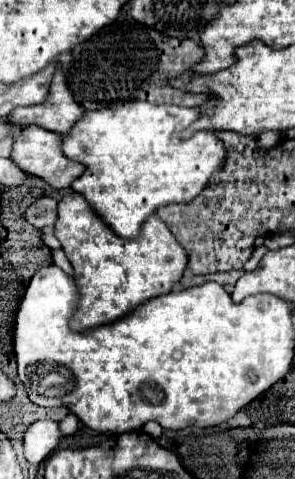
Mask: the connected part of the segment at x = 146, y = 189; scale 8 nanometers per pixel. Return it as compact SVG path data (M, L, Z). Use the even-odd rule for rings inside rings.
M140 100L128 102L128 104L124 104L124 106L116 106L116 108L104 108L104 110L90 110L90 112L86 112L84 118L80 118L80 122L76 122L76 126L72 126L72 130L62 136L62 152L64 152L68 158L72 158L74 162L80 162L80 164L86 166L84 174L72 182L72 190L78 192L78 194L82 194L82 196L88 200L88 204L96 210L96 214L102 218L102 222L108 222L108 226L110 226L118 236L122 236L122 238L136 238L138 232L140 232L142 222L144 222L150 214L154 214L156 208L160 208L160 206L164 206L164 204L172 204L172 202L190 202L190 200L194 200L194 198L206 188L208 178L210 178L218 168L222 168L224 158L226 158L226 150L224 150L222 142L214 136L214 132L208 132L208 136L190 136L190 140L182 140L182 138L180 138L180 132L182 132L184 128L188 128L188 126L190 126L194 120L198 120L198 118L200 118L198 108L182 108L182 106L170 106L170 104L150 104L150 102L140 102Z

